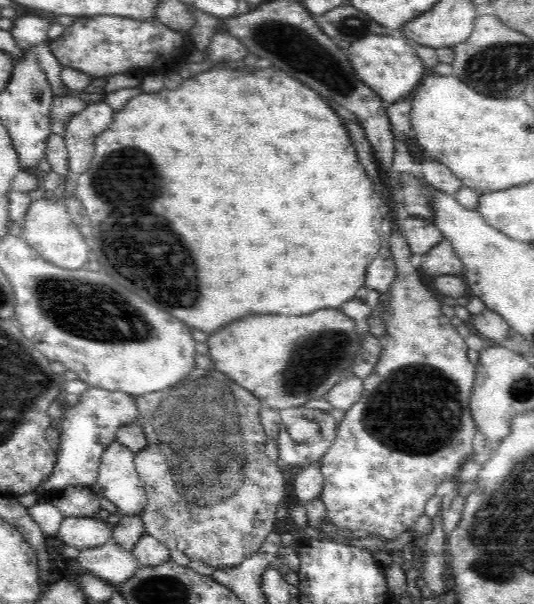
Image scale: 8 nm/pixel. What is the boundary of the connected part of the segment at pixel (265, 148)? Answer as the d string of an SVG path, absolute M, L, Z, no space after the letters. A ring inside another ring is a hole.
M217 67L183 81L183 85L173 91L163 89L159 93L140 93L131 98L121 111L114 113L113 121L96 139L94 156L87 171L77 177L74 196L87 209L91 224L95 221L99 243L103 243L103 255L97 255L97 261L105 269L111 269L111 275L115 275L117 283L127 291L139 295L147 303L155 303L155 307L167 311L171 317L186 323L191 329L199 329L210 335L219 327L253 313L307 315L317 309L339 308L341 303L357 298L359 288L366 285L367 267L387 238L389 209L385 208L385 200L365 168L359 165L356 149L349 141L343 121L313 89L305 87L297 79L281 71L275 73L277 77L269 75L269 71L245 75L235 69Z

